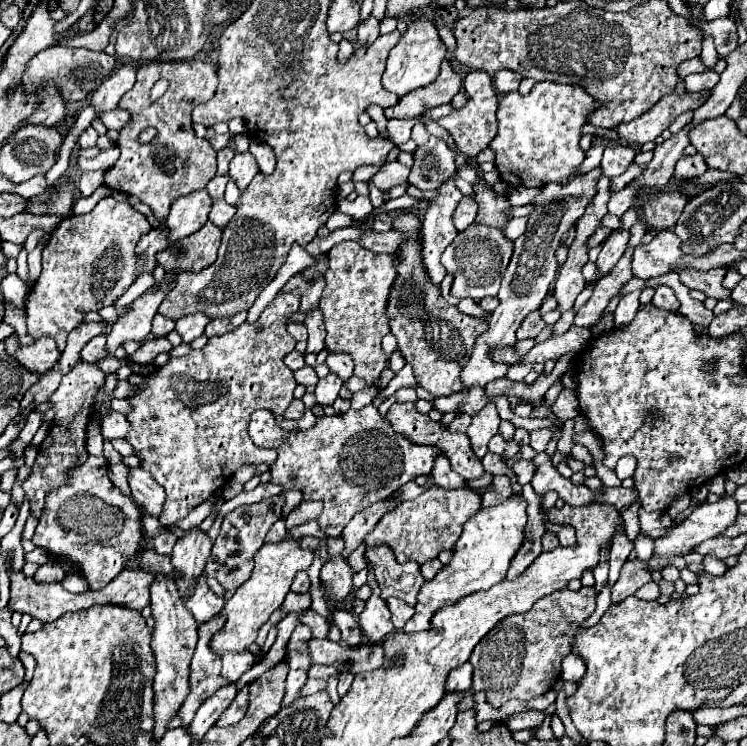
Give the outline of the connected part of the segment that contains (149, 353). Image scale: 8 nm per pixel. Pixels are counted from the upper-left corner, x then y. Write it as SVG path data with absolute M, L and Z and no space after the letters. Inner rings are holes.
M165 337L153 339L153 341L145 341L145 339L143 339L141 343L143 343L143 345L141 345L133 355L129 355L129 361L131 361L131 363L147 365L147 363L151 363L159 353L171 349L171 343L169 343Z

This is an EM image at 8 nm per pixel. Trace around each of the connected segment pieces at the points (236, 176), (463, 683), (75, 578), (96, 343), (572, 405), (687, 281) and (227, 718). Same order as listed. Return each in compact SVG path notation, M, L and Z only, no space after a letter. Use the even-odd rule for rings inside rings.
M235 153L233 161L229 163L229 177L237 183L241 191L251 183L251 179L259 173L259 165L251 153Z
M463 663L461 667L457 667L455 671L451 671L447 675L447 681L445 681L445 689L447 691L467 691L471 687L471 673L473 673L473 667L471 663Z
M75 573L75 575L65 575L63 587L67 591L71 591L71 593L81 593L81 591L87 591L89 589L89 583L87 583L87 579L83 575L77 575Z
M97 335L93 337L81 351L81 359L87 361L87 363L97 363L99 359L105 359L107 353L105 353L105 335Z
M563 389L552 405L553 414L559 419L555 426L560 428L567 419L573 419L579 414L578 400L574 391Z
M725 268L711 269L711 271L691 271L681 269L677 271L681 277L681 283L689 289L699 289L707 297L715 297L717 301L730 298L731 291L723 287L722 280L725 276Z
M231 703L229 709L223 711L223 715L219 717L219 721L217 721L215 725L219 725L219 727L233 725L233 723L237 723L237 721L243 717L243 713L247 713L247 705L241 707L241 705L237 705L237 703Z

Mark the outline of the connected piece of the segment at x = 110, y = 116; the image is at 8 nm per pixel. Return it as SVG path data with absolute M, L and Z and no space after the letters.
M115 109L115 111L109 111L107 115L103 113L103 115L101 115L101 121L105 123L107 129L121 131L121 127L131 121L131 113L129 113L129 111L123 111L123 109Z

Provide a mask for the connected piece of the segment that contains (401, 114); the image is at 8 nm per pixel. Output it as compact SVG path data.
M443 61L440 66L439 77L419 91L411 91L399 99L397 105L385 109L387 119L409 119L427 109L450 103L462 88L462 79L451 69L449 61Z

